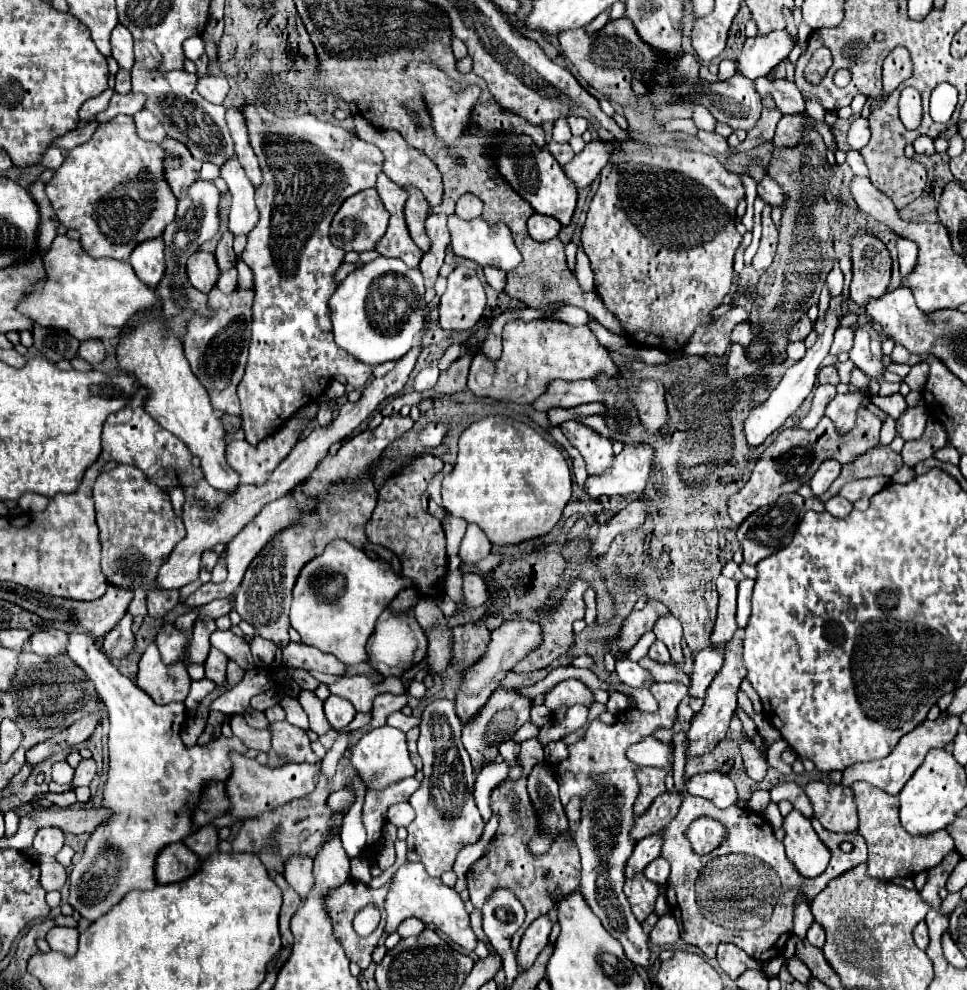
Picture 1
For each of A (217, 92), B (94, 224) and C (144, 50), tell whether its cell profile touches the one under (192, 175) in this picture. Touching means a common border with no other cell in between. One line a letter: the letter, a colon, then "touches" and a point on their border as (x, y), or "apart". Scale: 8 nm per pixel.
A: apart
B: touches (163, 173)
C: touches (185, 147)

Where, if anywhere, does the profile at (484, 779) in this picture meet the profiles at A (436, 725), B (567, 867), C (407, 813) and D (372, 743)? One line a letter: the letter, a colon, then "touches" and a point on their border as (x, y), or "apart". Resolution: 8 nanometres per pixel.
A: touches (474, 799)
B: touches (491, 792)
C: apart
D: apart

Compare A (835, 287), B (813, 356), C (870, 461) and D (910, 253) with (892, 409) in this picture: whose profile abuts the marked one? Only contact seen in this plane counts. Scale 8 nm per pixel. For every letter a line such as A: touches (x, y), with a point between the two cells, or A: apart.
A: apart
B: apart
C: apart
D: apart

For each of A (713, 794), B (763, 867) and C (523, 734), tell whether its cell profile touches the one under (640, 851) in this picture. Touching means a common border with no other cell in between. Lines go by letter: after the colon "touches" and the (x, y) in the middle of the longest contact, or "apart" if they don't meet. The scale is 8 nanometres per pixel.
A: apart
B: touches (661, 843)
C: apart

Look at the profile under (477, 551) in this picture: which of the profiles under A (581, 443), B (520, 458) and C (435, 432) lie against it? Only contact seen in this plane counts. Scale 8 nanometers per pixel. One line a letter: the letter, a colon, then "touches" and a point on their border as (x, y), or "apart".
A: apart
B: touches (482, 531)
C: apart

